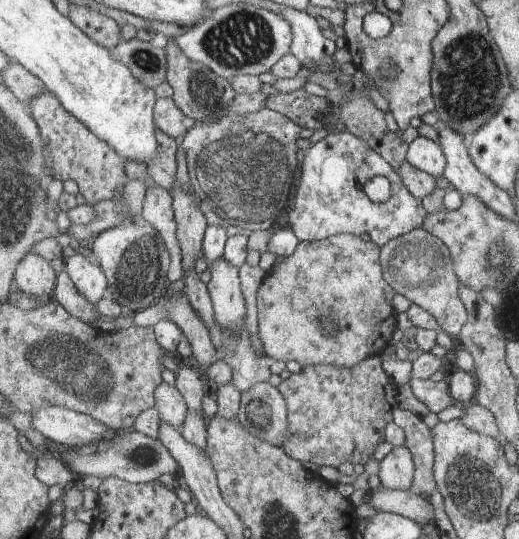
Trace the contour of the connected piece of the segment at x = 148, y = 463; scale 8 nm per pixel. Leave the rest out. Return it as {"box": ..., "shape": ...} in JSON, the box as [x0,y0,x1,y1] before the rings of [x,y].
{"box":[64,429,181,484],"shape":[[[135,429],[126,430],[117,435],[96,454],[76,455],[71,449],[64,453],[69,469],[76,474],[77,478],[91,475],[104,480],[109,476],[115,476],[134,484],[157,482],[161,475],[176,477],[181,473],[178,461],[160,438],[149,437]]]}

